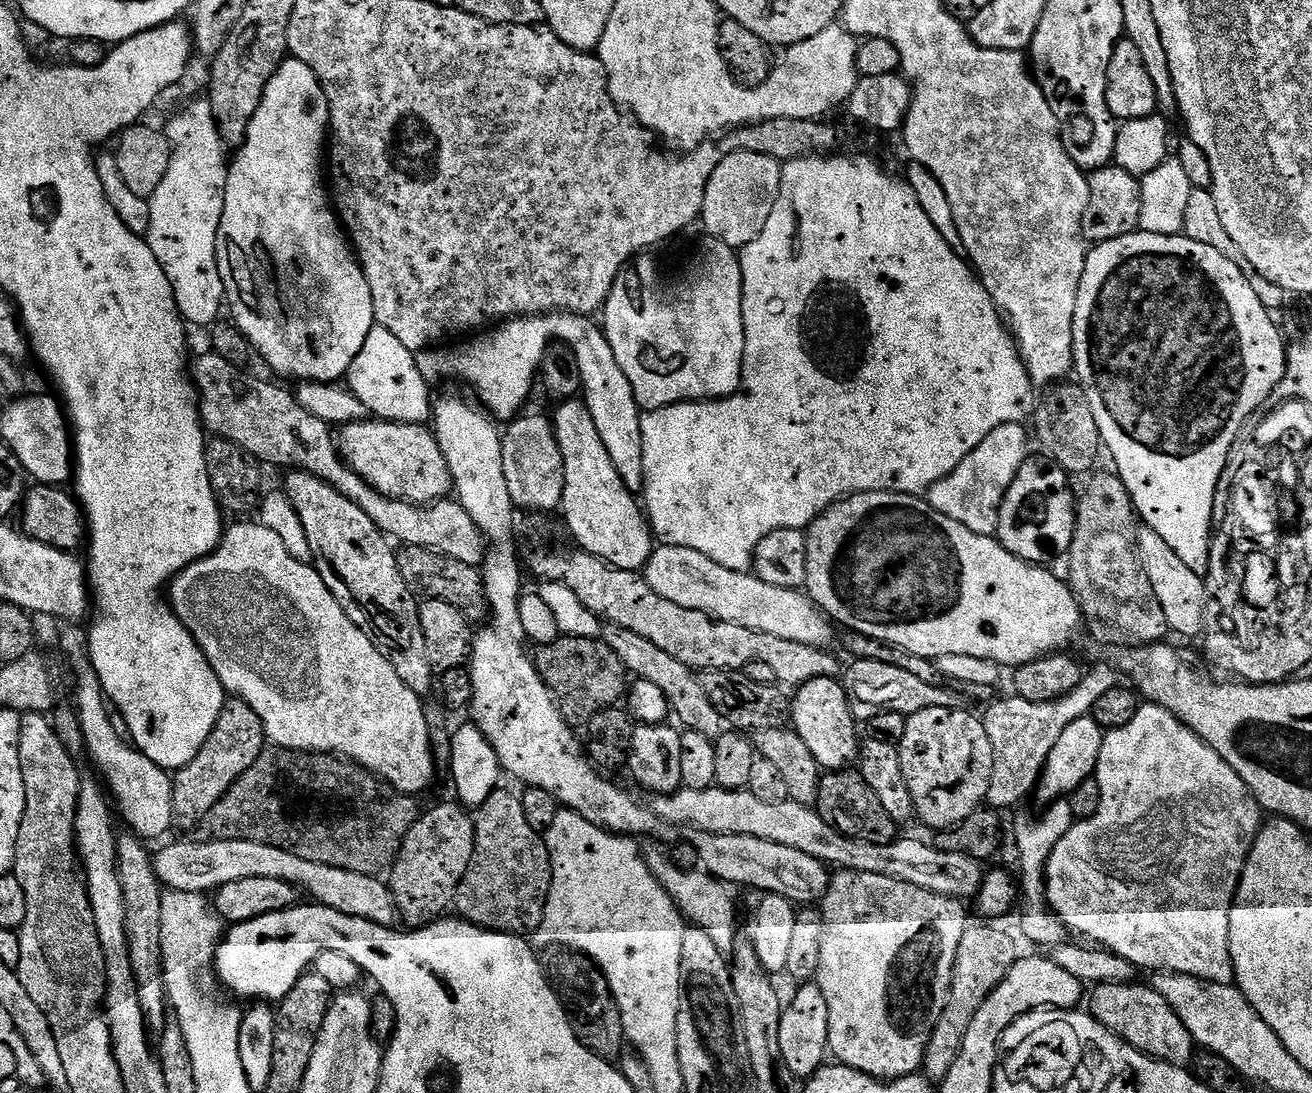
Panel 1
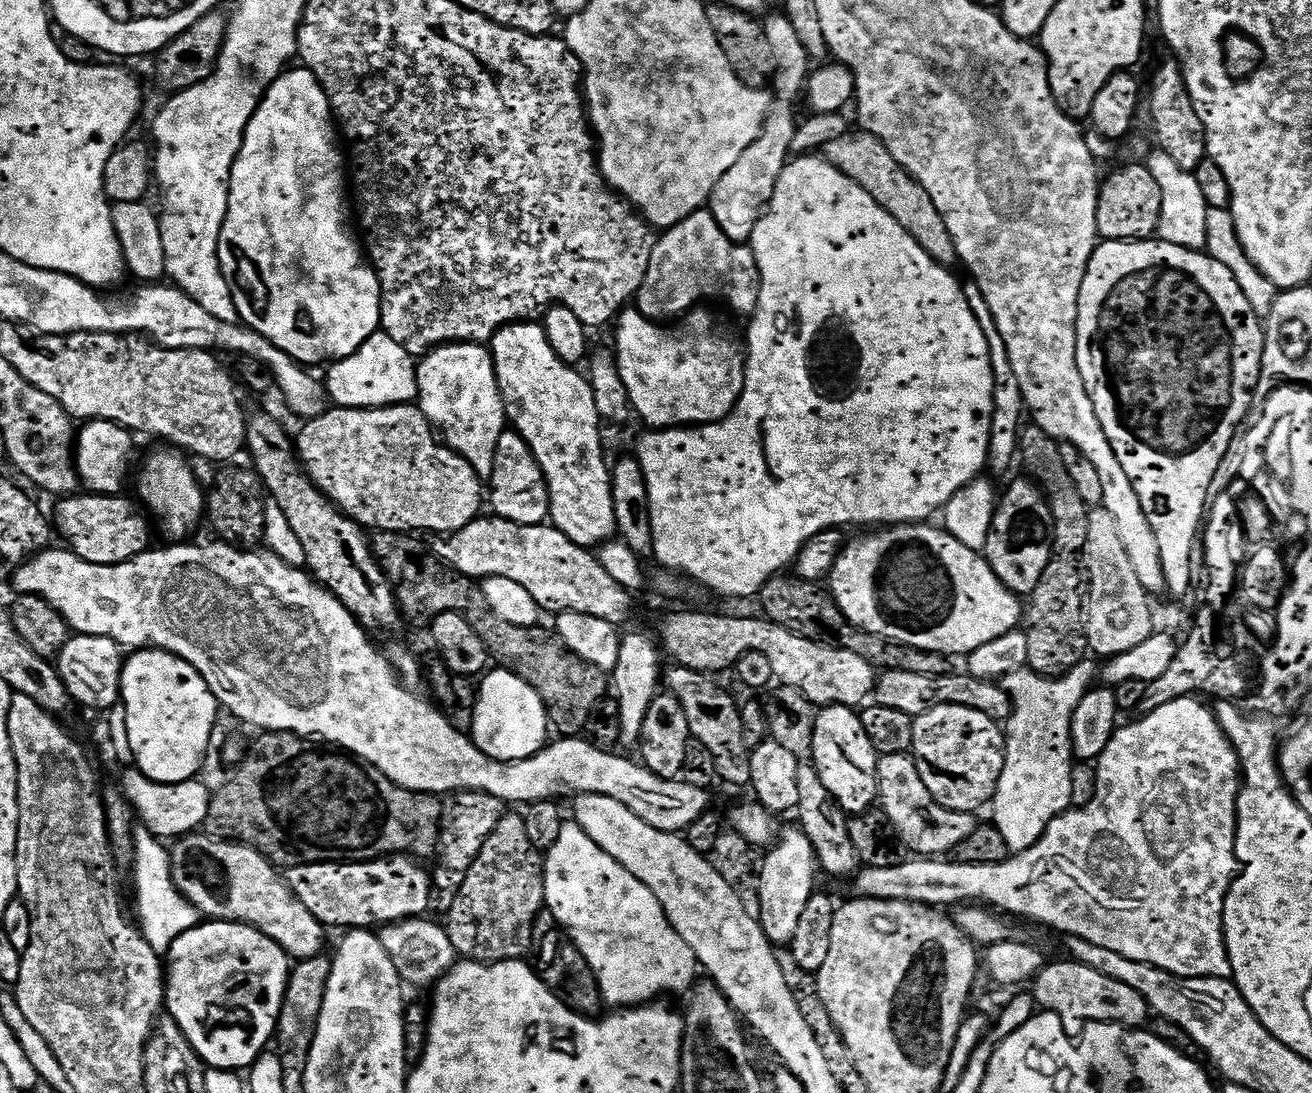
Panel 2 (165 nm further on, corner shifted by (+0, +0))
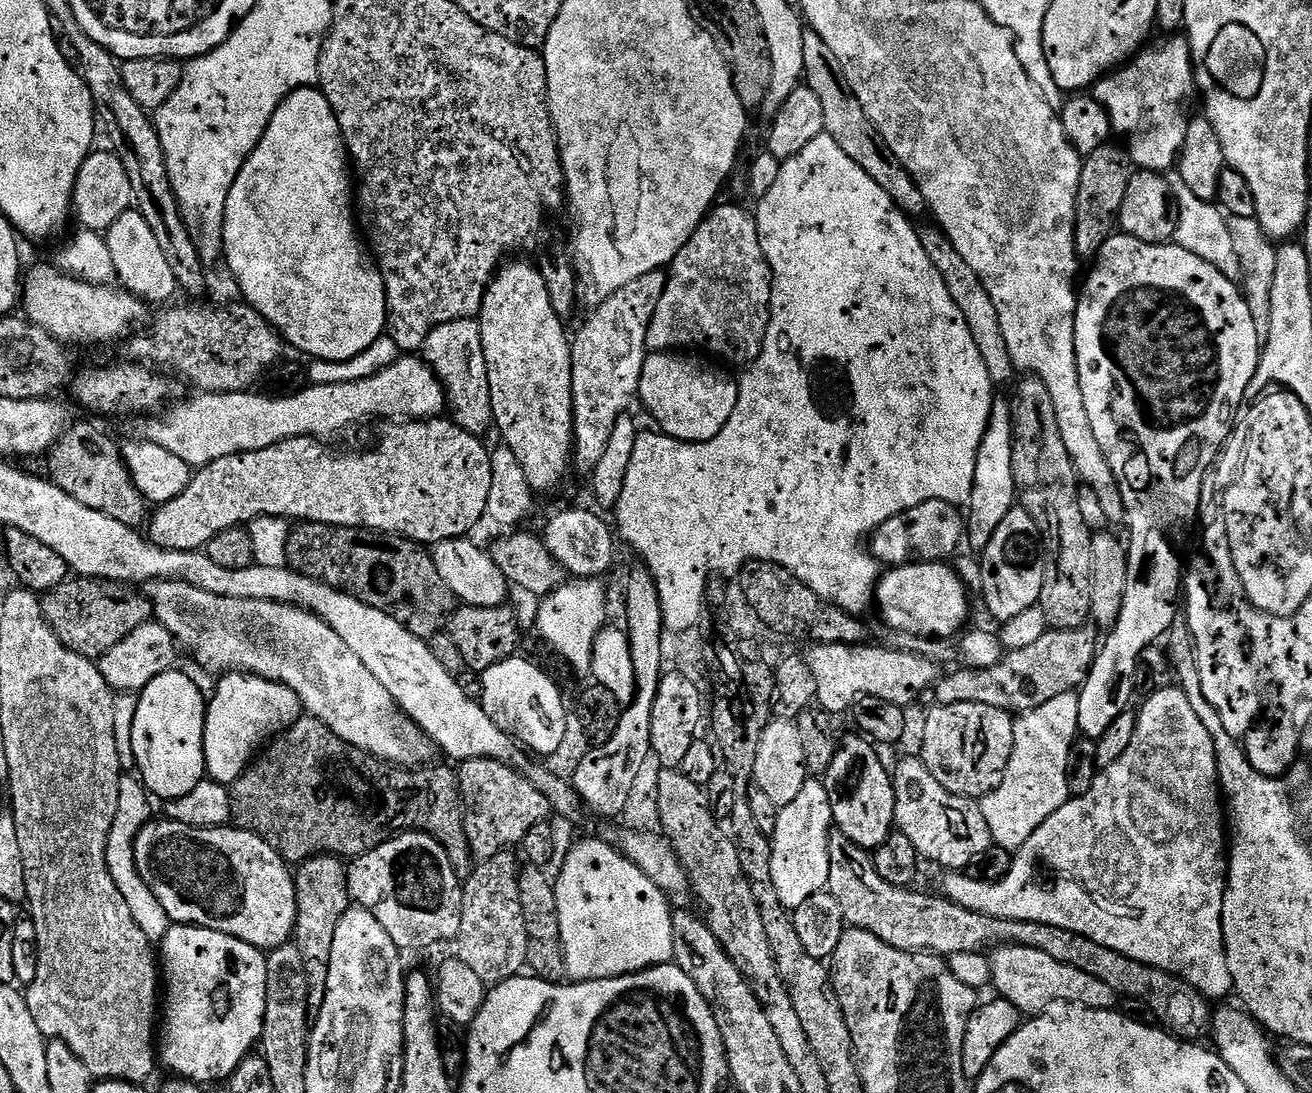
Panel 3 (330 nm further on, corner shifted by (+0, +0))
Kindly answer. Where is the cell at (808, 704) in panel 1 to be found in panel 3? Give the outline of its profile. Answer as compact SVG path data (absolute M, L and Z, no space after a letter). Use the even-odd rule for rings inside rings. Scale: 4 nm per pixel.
M855 735L840 740L840 748L834 754L834 762L830 762L830 770L823 777L823 781L832 807L832 823L835 831L846 834L846 838L850 838L850 842L854 842L859 848L874 850L882 846L882 842L886 842L886 838L892 835L896 823L892 772L880 761L880 756L876 753L877 745L863 735Z

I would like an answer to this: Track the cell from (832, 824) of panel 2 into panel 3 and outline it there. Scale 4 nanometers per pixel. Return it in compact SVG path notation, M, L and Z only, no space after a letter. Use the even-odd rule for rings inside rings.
M833 831L828 837L828 845L830 878L826 890L834 894L834 898L838 898L845 925L866 930L882 938L882 942L903 952L935 952L937 956L945 958L967 952L987 953L993 946L1010 944L1042 950L1050 954L1054 962L1074 966L1074 970L1083 970L1086 974L1099 978L1101 982L1106 982L1106 986L1110 986L1110 990L1114 990L1117 997L1140 1000L1154 1013L1157 1021L1179 1039L1196 1042L1201 1039L1199 1036L1203 1032L1205 1035L1209 1031L1209 1001L1199 990L1166 970L1134 962L1134 958L1126 958L1126 954L1118 954L1118 950L1098 946L1098 942L1090 942L1090 938L1074 934L1074 930L1062 930L1062 926L994 918L981 912L966 910L945 900L940 894L923 896L912 888L890 886L890 882L886 882L886 878L882 878L882 874L874 870L871 855L850 842L846 834Z

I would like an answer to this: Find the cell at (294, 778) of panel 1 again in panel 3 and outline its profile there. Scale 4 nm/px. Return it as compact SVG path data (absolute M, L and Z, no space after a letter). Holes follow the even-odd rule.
M307 714L301 715L298 722L294 722L294 726L290 726L287 730L275 737L249 763L248 769L239 776L232 785L230 791L232 793L232 818L231 823L235 827L241 828L244 832L250 834L258 834L258 838L262 838L262 842L269 844L276 853L283 859L288 861L289 865L298 866L311 856L338 856L341 858L355 858L366 854L370 850L374 850L382 842L391 840L393 836L399 836L401 832L424 832L430 838L434 838L444 849L450 858L450 866L454 866L456 876L461 882L468 879L468 875L472 873L474 867L474 857L470 850L470 842L466 838L466 826L464 825L464 805L460 798L460 777L455 771L452 772L448 768L436 768L437 766L421 766L415 770L402 768L394 764L387 764L384 760L372 756L368 752L363 752L361 748L356 748L352 744L346 743L342 738L338 738L338 734L334 734L320 720L314 719L313 716Z

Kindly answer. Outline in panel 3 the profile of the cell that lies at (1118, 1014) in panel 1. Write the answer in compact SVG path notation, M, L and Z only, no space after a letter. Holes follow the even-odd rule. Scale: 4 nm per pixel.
M1017 944L1000 946L991 953L992 984L1003 999L1009 1000L1021 1014L1039 1014L1051 1004L1081 1004L1087 1008L1112 1010L1117 1007L1118 997L1106 982L1074 970L1062 962L1054 962L1050 954L1033 948L1023 948Z

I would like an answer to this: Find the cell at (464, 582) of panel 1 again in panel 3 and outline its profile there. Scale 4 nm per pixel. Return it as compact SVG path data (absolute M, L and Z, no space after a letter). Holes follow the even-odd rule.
M300 522L292 528L292 533L288 539L288 562L287 567L293 568L296 572L303 572L307 575L320 580L323 584L329 584L332 588L339 588L341 592L350 594L354 598L358 598L366 606L374 606L374 610L382 610L382 614L390 614L402 626L406 626L406 630L410 630L410 634L427 638L438 634L446 624L446 618L451 617L452 613L458 607L458 601L455 594L450 590L450 586L446 586L446 582L442 582L442 574L438 574L438 566L434 566L431 551L427 547L421 546L413 542L413 540L405 540L403 536L394 536L391 534L381 534L363 528L339 528L333 524L310 524Z

